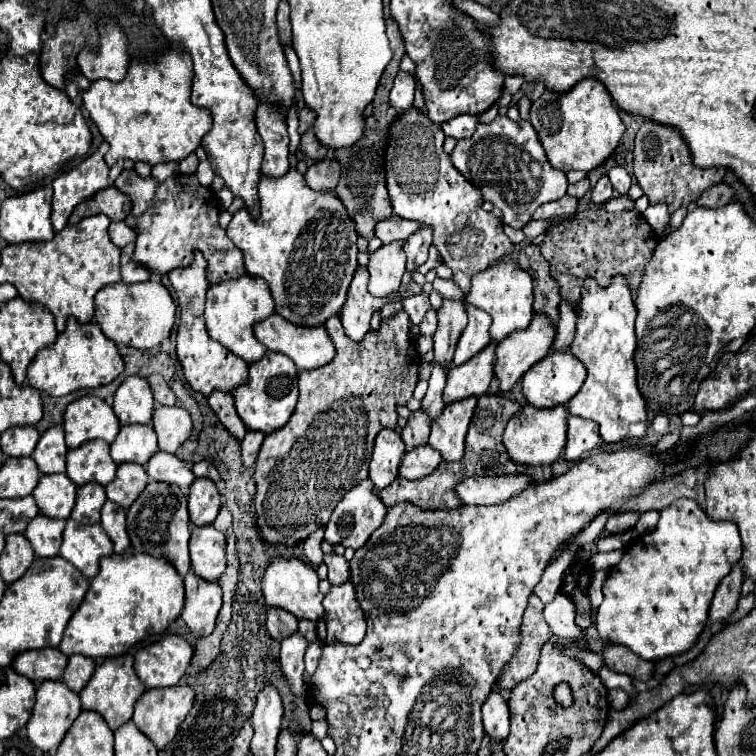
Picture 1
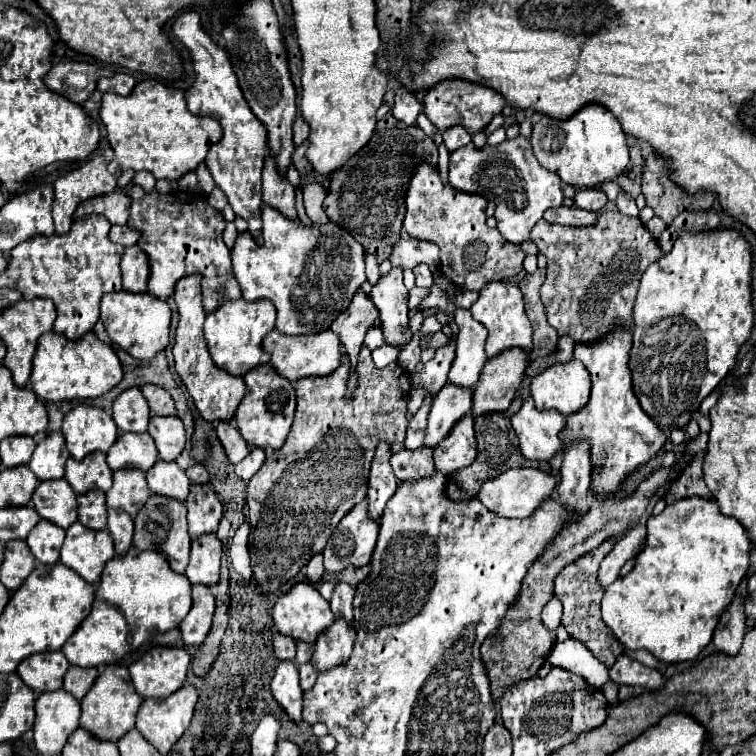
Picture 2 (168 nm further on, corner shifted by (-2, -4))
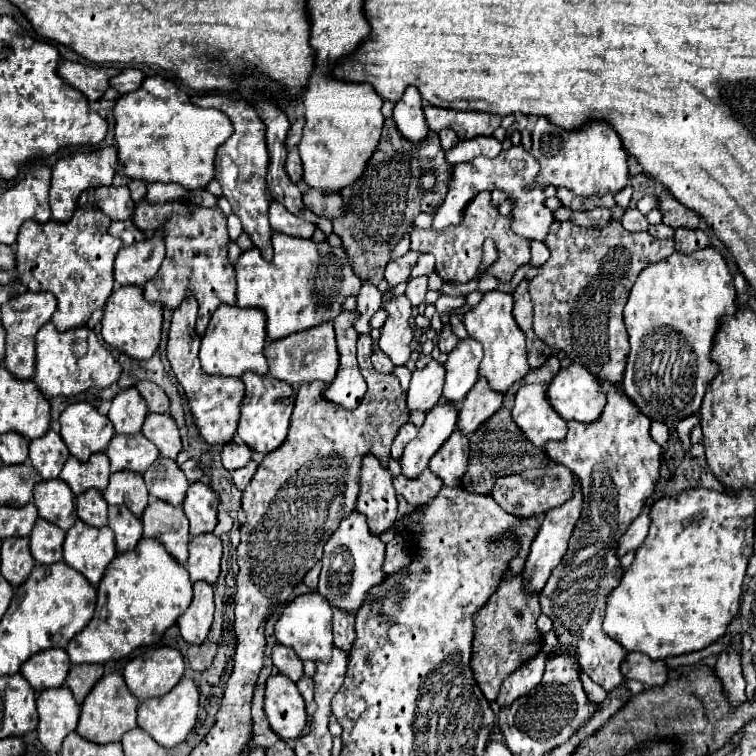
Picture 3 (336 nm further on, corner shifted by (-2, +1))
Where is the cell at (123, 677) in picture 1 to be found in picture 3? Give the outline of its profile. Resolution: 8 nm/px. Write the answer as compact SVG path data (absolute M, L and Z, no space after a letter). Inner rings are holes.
M118 673L104 675L82 703L82 713L80 713L76 733L86 741L100 743L100 745L120 741L126 731L136 727L136 707L138 707L138 699L128 691L124 677Z

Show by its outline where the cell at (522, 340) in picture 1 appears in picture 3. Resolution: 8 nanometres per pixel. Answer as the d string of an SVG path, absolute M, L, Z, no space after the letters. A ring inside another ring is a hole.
M480 379L474 385L474 389L470 389L466 399L462 401L460 411L458 411L456 427L464 435L474 433L480 425L486 423L486 419L490 419L502 407L502 399L504 399L504 395L494 393L488 387L488 383L484 379Z

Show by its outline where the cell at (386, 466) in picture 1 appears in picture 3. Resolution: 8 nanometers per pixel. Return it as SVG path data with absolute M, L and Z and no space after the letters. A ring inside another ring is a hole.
M366 455L360 467L360 493L354 507L366 515L372 535L382 535L398 521L398 499L390 471L374 455Z

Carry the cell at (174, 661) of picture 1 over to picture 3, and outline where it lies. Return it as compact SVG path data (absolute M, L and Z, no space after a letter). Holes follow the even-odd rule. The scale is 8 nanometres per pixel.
M150 647L130 659L122 671L130 693L138 699L162 697L184 675L184 657L174 647Z

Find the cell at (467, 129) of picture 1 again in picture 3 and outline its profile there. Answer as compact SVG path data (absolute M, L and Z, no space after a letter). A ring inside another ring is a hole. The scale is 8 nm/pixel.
M442 129L438 133L438 137L440 137L440 145L442 145L444 151L448 151L448 149L452 149L452 147L458 145L458 137L456 137L456 133L452 129Z

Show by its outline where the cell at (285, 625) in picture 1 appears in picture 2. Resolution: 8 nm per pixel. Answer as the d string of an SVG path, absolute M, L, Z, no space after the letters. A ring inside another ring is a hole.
M274 632L272 644L274 644L274 654L278 656L278 660L294 660L294 654L296 654L294 638L286 638L286 634Z

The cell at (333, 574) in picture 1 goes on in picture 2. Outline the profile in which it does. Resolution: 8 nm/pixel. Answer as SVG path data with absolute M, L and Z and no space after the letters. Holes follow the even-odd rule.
M338 582L330 598L330 608L334 616L344 616L348 622L352 622L352 598L354 598L354 588L346 582Z

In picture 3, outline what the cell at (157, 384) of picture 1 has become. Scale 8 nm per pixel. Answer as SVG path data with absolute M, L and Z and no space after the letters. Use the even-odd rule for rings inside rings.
M140 381L136 385L136 389L140 391L140 395L146 399L148 403L148 411L150 413L168 413L170 401L166 397L166 393L152 381Z

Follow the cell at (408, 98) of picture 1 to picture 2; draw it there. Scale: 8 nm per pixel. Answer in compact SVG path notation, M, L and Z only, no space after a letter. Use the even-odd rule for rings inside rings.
M400 86L394 96L394 108L392 108L394 118L402 120L406 124L416 124L416 116L420 110L422 110L422 104L416 100L414 92Z

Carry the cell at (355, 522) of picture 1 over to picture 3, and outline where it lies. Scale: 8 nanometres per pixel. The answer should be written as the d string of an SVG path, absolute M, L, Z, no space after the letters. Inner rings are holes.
M352 511L340 523L334 537L330 537L330 541L324 545L318 593L328 599L330 607L344 609L346 613L356 613L360 605L366 603L370 589L386 581L386 573L382 573L382 557L384 543L380 537L372 537L366 525L366 517L362 517L358 511Z

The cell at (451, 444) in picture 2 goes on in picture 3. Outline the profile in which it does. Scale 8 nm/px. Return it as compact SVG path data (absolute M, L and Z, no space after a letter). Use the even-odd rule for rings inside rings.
M454 431L450 439L430 459L428 467L434 475L438 475L444 481L444 485L456 487L468 469L468 457L470 457L468 437L462 435L460 431Z

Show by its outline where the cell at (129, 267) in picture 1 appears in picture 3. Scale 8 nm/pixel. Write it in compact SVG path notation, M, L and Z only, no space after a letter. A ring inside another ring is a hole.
M158 227L152 239L144 239L136 245L122 247L118 251L114 261L114 277L120 285L142 287L158 273L162 261L164 261L162 227Z

